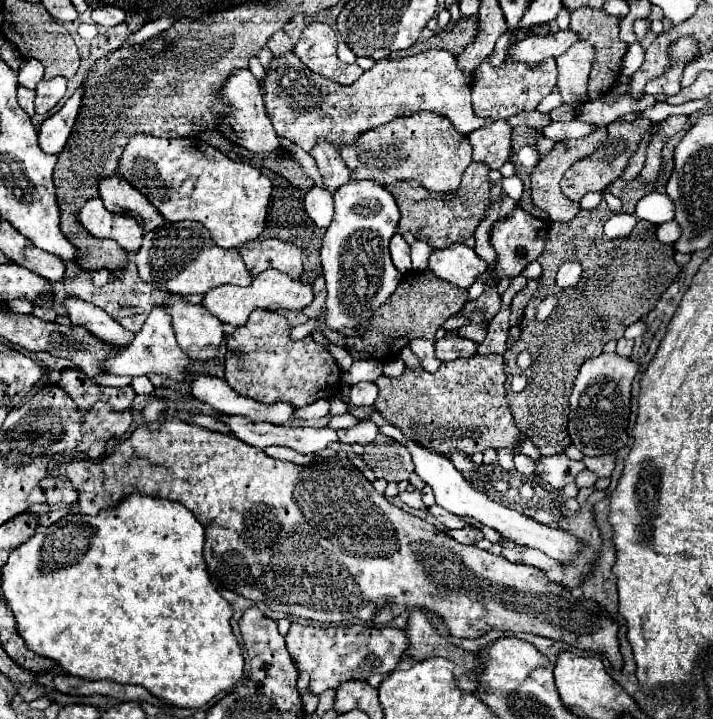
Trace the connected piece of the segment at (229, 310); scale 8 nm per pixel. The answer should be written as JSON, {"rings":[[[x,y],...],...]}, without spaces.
{"rings":[[[266,269],[262,273],[258,273],[254,279],[252,279],[252,285],[248,287],[238,287],[238,285],[220,285],[220,287],[214,287],[210,289],[204,299],[202,299],[202,305],[212,313],[216,315],[222,323],[230,323],[234,327],[242,325],[248,315],[254,311],[254,309],[270,309],[270,311],[278,311],[278,309],[288,309],[288,311],[300,311],[304,309],[308,303],[312,301],[312,287],[306,285],[306,283],[300,283],[300,281],[292,281],[288,275],[276,271],[276,269]]]}

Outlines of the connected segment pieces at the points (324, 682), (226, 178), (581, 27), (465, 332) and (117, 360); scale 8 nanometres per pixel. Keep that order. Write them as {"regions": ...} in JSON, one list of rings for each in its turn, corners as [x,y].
{"regions":[[[[292,623],[284,639],[296,669],[300,673],[310,675],[310,691],[314,695],[320,695],[326,689],[336,689],[340,683],[350,679],[366,681],[374,673],[380,673],[380,675],[392,673],[408,647],[408,639],[404,631],[390,629],[390,627],[374,629],[366,625],[308,627],[308,625]]],[[[134,135],[120,159],[118,175],[122,175],[140,193],[146,193],[148,201],[166,217],[166,221],[198,221],[210,233],[210,237],[226,249],[240,247],[244,241],[254,241],[266,227],[266,213],[272,193],[272,183],[266,175],[248,163],[232,161],[212,145],[206,145],[198,137],[186,139],[162,139],[154,135]]],[[[582,7],[582,9],[574,9],[572,11],[572,21],[570,21],[570,29],[576,31],[580,35],[580,39],[590,41],[590,45],[596,49],[594,55],[594,65],[590,71],[590,79],[588,79],[588,95],[590,99],[598,99],[600,95],[604,95],[612,83],[618,81],[620,77],[620,65],[626,53],[628,43],[618,39],[618,31],[620,31],[620,21],[622,17],[616,15],[608,15],[604,9],[590,9],[590,7]]],[[[464,325],[462,329],[456,329],[456,331],[448,331],[448,333],[458,333],[466,339],[472,339],[476,343],[480,343],[484,337],[486,337],[486,329],[482,329],[482,325]]],[[[154,305],[146,323],[142,325],[142,329],[136,333],[136,341],[128,347],[128,349],[120,349],[118,353],[106,357],[106,361],[102,361],[102,369],[110,375],[150,375],[150,373],[160,373],[164,377],[176,379],[176,381],[186,381],[190,375],[206,371],[204,365],[194,367],[194,363],[180,351],[174,335],[170,335],[170,313],[166,313],[164,305]]]]}

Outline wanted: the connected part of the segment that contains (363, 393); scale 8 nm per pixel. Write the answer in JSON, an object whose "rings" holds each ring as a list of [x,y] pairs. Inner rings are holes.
{"rings":[[[362,381],[362,383],[356,383],[352,385],[350,389],[350,401],[354,405],[374,405],[376,401],[376,395],[378,395],[378,387],[374,383],[368,383],[368,381]]]}

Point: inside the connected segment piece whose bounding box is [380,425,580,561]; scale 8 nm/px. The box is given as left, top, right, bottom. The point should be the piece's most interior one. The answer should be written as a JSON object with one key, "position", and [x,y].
{"position":[452,491]}

